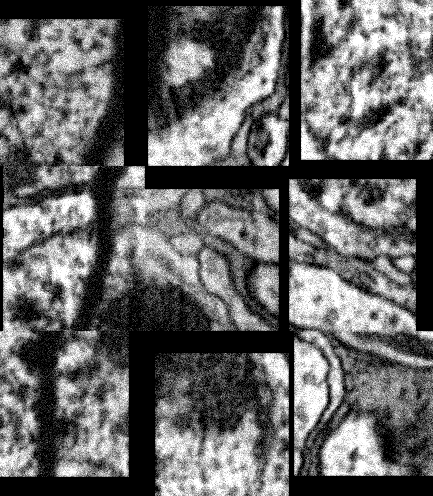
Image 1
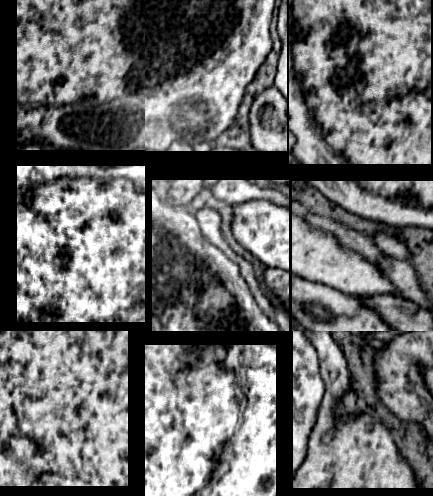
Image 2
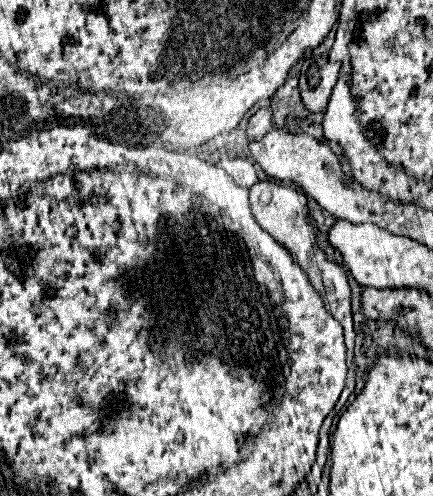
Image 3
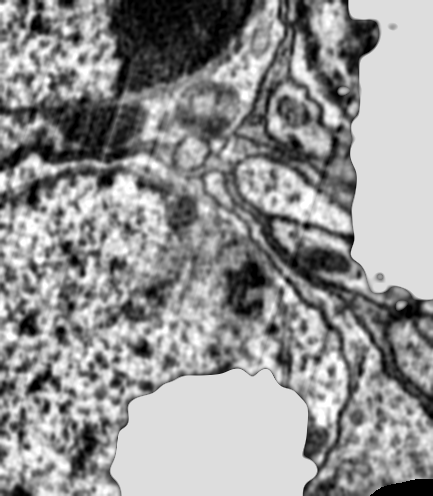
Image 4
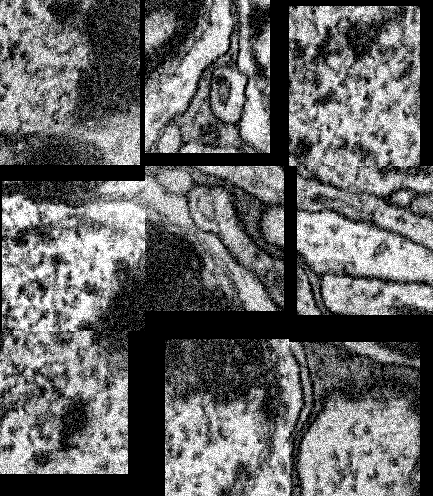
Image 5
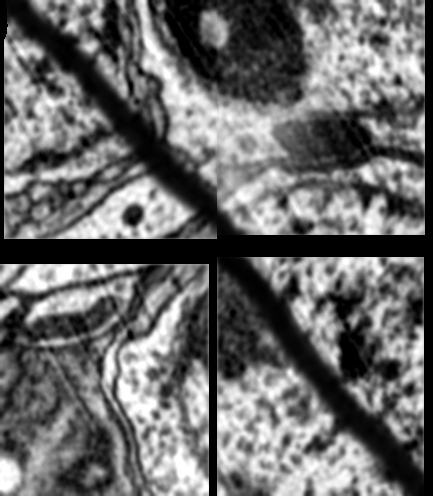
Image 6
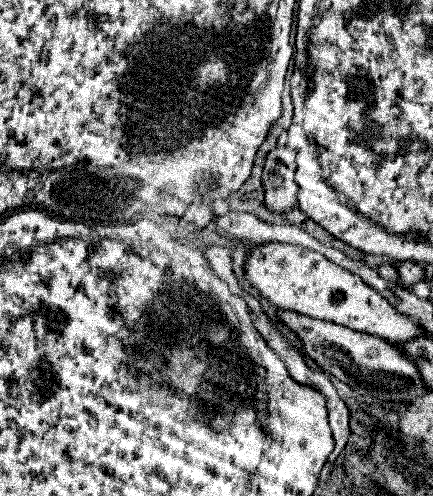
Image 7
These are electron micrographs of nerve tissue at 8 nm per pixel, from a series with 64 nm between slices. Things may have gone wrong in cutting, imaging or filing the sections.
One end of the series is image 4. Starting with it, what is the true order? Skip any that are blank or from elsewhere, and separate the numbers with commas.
4, 2, 7, 6, 1, 5, 3

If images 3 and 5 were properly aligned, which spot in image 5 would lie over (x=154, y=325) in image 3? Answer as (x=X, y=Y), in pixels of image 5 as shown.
(x=102, y=337)

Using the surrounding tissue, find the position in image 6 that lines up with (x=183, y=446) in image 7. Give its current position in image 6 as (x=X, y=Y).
(x=270, y=384)

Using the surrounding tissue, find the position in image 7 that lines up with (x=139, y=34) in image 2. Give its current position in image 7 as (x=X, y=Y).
(x=132, y=101)

